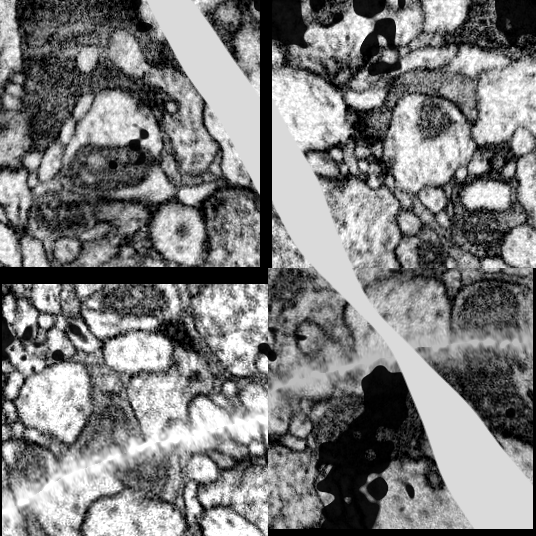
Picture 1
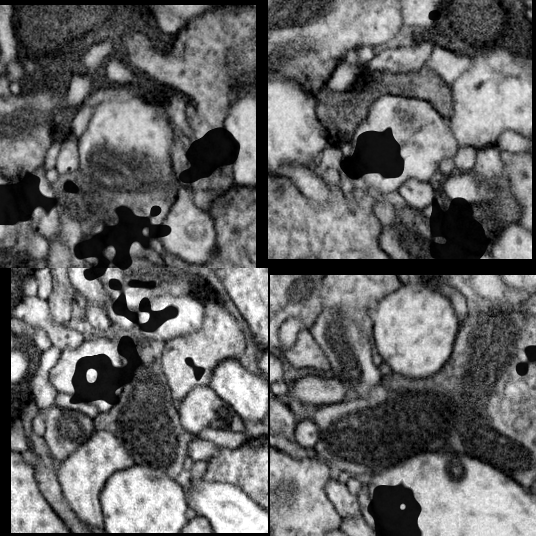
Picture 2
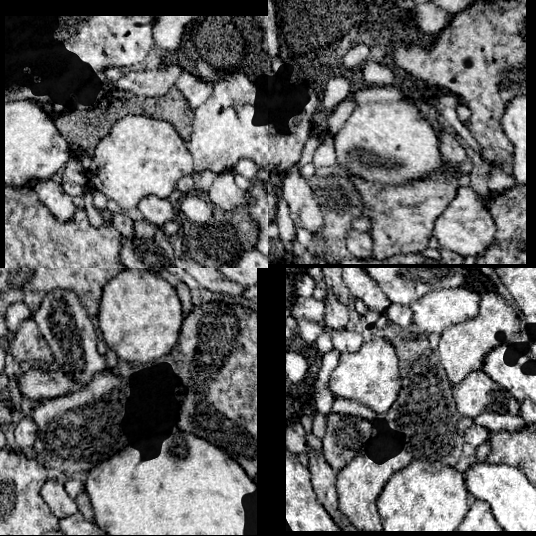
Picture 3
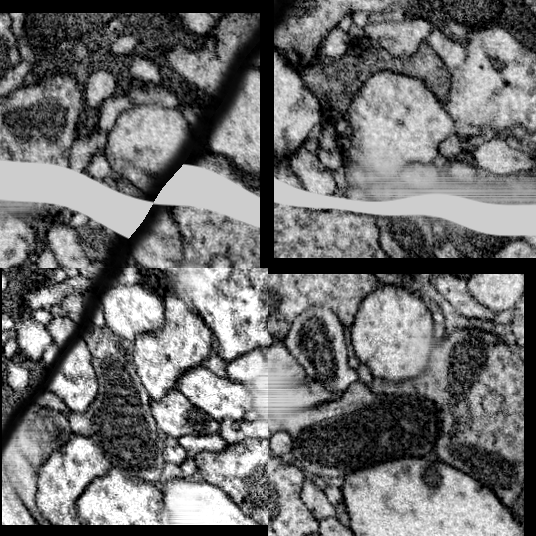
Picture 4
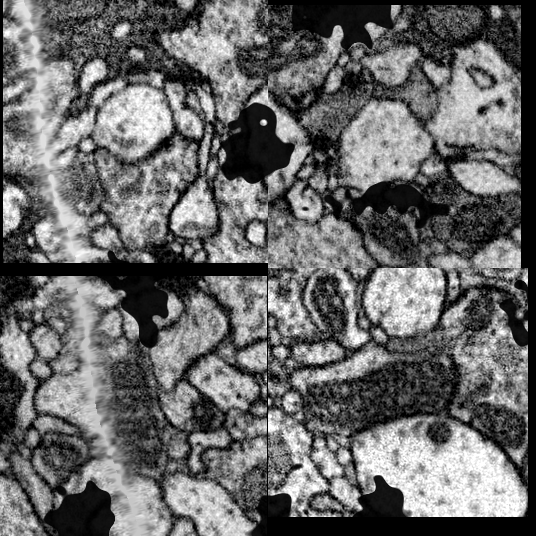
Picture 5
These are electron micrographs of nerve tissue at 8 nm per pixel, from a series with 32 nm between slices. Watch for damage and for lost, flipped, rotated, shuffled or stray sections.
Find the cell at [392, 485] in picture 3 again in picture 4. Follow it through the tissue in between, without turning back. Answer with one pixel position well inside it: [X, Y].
[124, 515]

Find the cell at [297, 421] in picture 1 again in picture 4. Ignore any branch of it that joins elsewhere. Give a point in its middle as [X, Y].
[281, 444]

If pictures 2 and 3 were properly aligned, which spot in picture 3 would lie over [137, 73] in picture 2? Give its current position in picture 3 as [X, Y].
[397, 74]

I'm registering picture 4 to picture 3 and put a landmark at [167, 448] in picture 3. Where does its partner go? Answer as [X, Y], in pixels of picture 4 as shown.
[421, 475]

